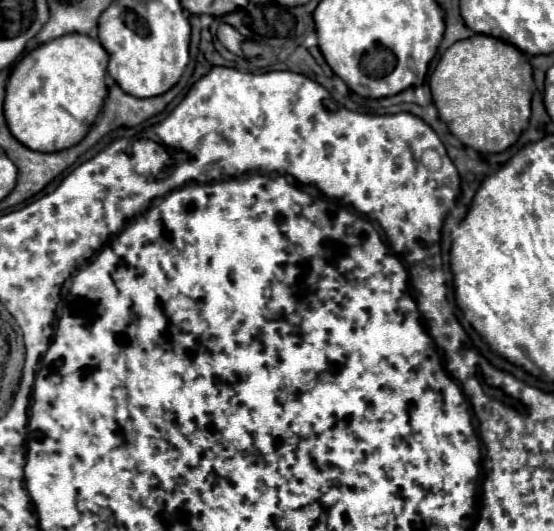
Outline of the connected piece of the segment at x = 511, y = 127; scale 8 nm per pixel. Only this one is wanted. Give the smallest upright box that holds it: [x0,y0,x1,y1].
[430,35,534,153]

